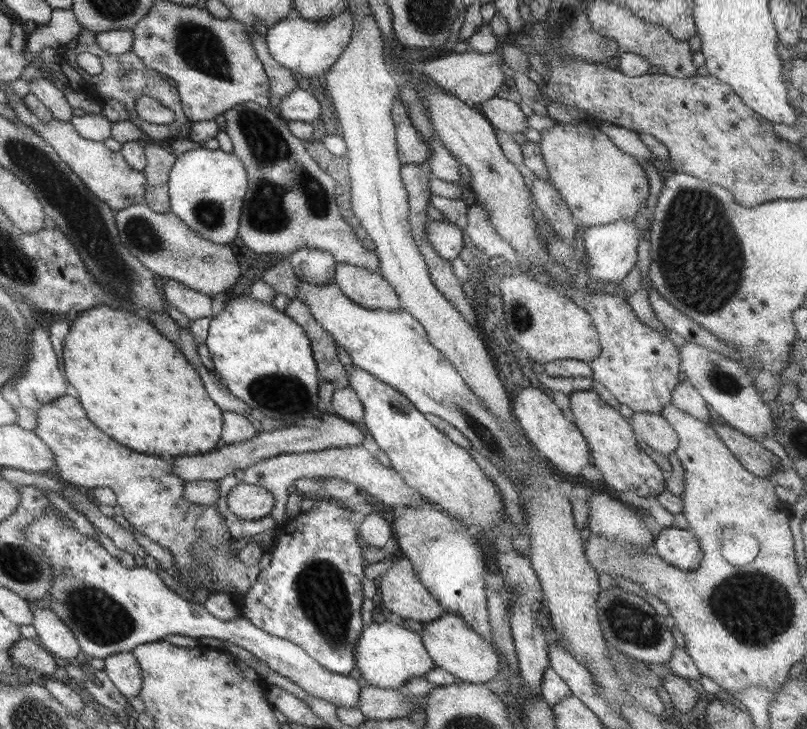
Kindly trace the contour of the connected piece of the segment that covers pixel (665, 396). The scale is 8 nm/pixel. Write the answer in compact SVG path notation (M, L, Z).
M592 293L584 298L584 304L599 332L601 344L600 356L589 362L590 367L592 367L593 380L598 381L602 386L606 386L621 405L625 405L634 413L649 412L660 416L663 408L671 404L672 393L683 380L678 348L666 334L643 324L632 311L627 299L622 296Z

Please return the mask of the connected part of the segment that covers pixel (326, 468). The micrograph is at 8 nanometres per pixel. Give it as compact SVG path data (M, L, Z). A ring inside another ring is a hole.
M363 445L354 447L332 448L319 452L304 452L301 454L280 454L279 456L260 460L244 471L242 483L266 488L275 499L273 512L270 514L278 527L284 526L291 519L288 517L286 505L289 499L288 486L294 484L299 479L328 479L336 478L359 486L361 491L375 496L384 506L388 506L396 515L401 510L411 506L411 508L421 507L429 501L422 497L416 490L409 488L404 480L393 469L382 466L374 454L370 454Z

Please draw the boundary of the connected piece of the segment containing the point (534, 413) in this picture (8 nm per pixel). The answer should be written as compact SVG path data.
M530 386L512 394L516 394L511 404L516 425L538 456L547 460L552 468L568 474L580 474L591 459L588 444L575 424L566 420L549 393Z

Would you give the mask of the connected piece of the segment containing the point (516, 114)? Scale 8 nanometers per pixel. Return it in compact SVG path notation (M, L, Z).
M495 96L477 109L497 131L506 131L513 136L516 132L524 134L528 130L527 117L516 102Z

